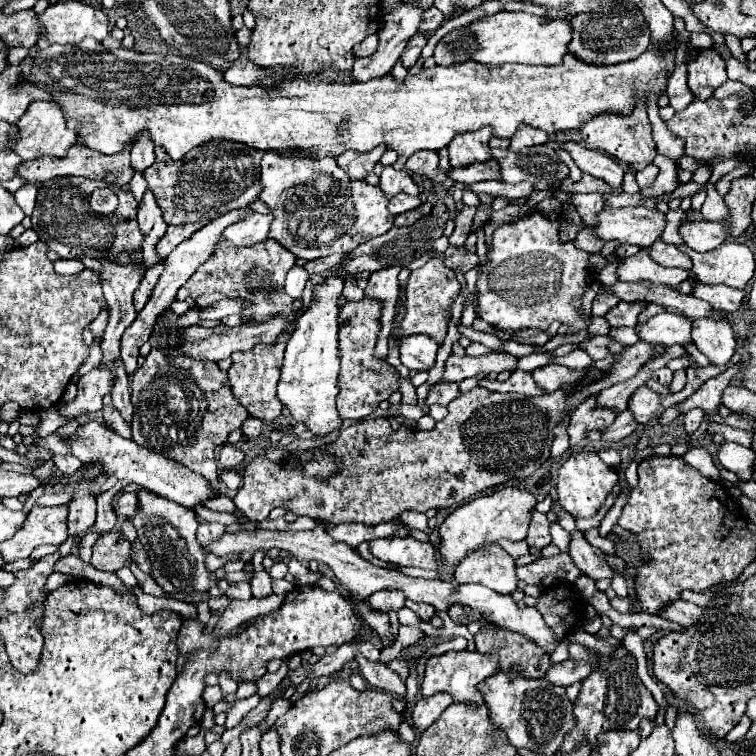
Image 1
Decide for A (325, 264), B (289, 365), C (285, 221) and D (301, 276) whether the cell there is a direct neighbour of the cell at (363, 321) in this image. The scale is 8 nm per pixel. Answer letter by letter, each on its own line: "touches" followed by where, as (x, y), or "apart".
A: apart
B: touches (339, 367)
C: apart
D: apart

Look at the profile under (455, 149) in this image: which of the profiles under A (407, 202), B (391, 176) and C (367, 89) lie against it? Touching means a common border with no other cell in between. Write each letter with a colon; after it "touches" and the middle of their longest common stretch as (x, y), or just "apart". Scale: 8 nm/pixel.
A: apart
B: apart
C: touches (463, 132)

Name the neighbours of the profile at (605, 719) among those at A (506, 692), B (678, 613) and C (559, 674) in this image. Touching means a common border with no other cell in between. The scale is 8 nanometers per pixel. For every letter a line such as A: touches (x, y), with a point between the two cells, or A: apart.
A: touches (570, 730)
B: apart
C: touches (587, 676)

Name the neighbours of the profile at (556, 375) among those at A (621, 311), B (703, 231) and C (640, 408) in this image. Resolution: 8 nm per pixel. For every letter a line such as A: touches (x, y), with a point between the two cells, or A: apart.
A: apart
B: apart
C: apart

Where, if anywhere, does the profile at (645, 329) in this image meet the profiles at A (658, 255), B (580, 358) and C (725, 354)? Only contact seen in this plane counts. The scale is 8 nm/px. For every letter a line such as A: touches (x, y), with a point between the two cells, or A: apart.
A: apart
B: apart
C: touches (692, 331)

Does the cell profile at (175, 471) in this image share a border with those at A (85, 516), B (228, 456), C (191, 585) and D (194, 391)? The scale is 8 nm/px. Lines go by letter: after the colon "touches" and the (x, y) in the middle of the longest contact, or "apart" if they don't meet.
A: touches (94, 463)
B: apart
C: touches (167, 498)
D: touches (177, 462)

